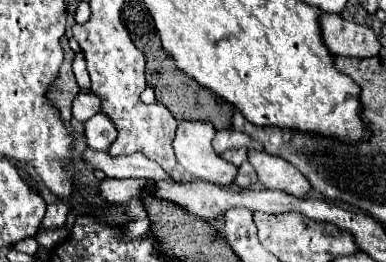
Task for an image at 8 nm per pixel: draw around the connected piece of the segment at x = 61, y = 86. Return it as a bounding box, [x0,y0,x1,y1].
[48,36,80,125]

